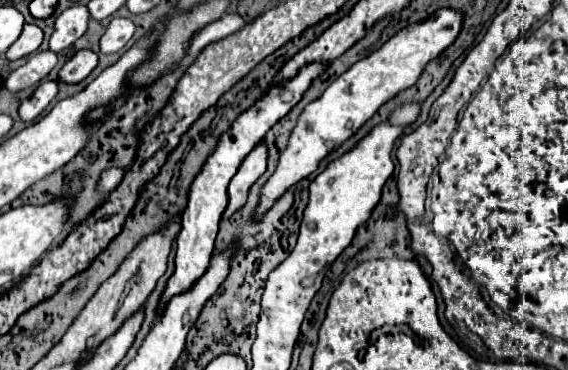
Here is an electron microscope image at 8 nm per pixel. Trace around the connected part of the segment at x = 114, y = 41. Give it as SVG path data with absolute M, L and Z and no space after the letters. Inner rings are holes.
M111 19L105 35L101 37L101 53L117 53L119 49L125 47L125 43L133 37L135 33L135 23L131 19Z

